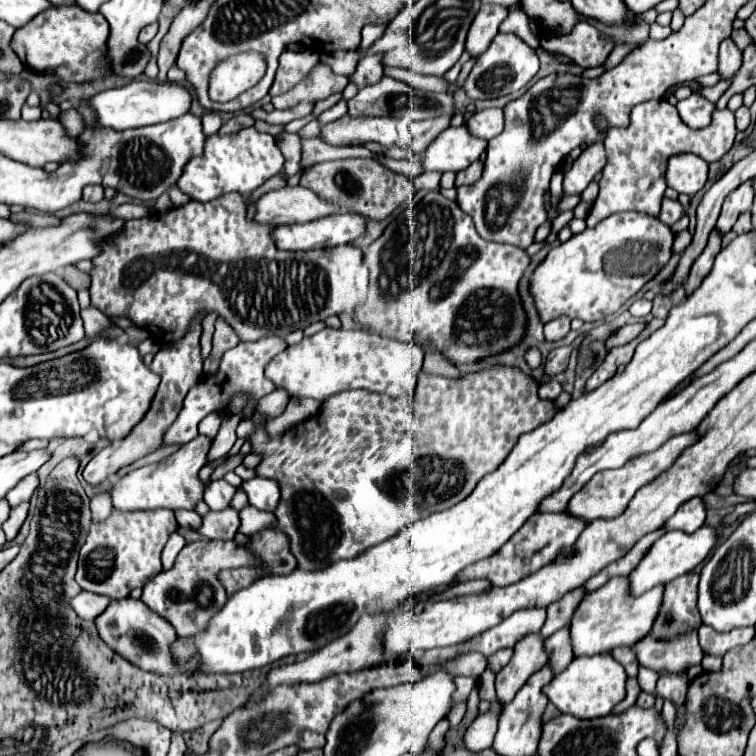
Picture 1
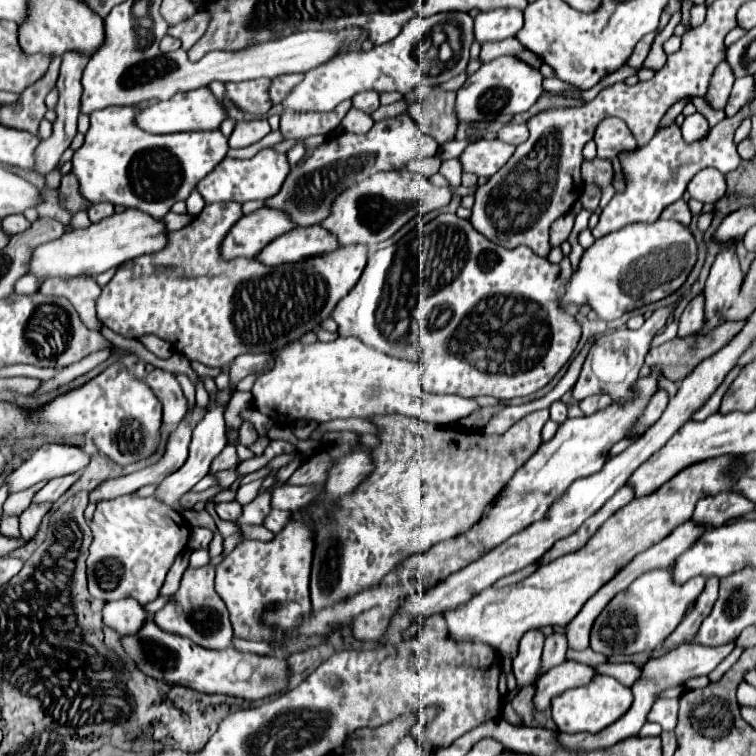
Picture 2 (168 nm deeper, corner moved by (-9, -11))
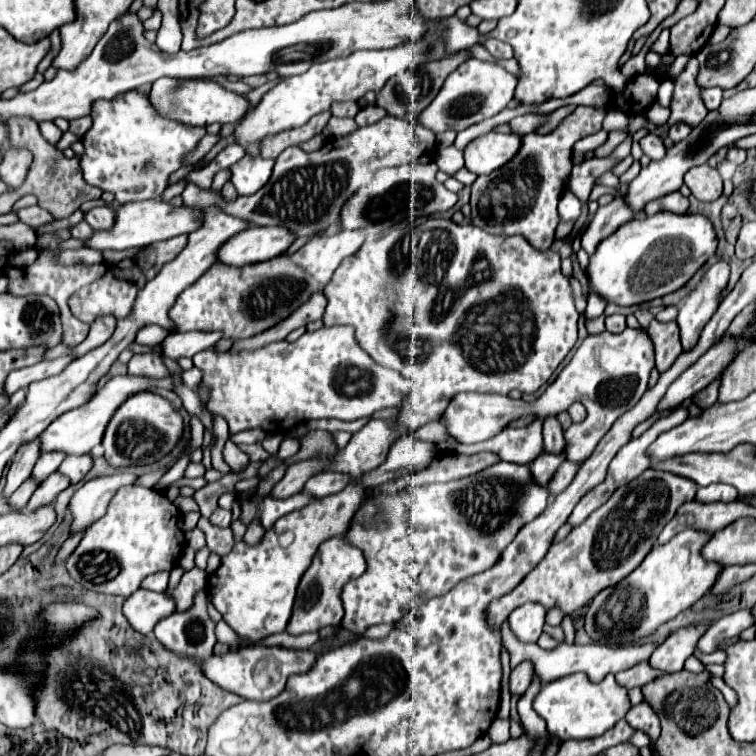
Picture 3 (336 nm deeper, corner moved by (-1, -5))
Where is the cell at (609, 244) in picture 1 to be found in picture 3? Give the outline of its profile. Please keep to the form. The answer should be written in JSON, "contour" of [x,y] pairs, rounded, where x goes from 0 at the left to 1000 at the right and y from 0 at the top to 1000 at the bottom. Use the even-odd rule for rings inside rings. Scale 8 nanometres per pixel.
{"contour":[[[870,279],[868,284],[836,290],[802,313],[780,340],[775,364],[783,385],[804,401],[841,403],[899,382],[944,337],[947,324],[947,308],[931,284]]]}

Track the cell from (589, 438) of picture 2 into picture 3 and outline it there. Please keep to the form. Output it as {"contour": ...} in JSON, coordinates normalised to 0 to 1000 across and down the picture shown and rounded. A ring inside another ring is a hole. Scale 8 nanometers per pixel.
{"contour":[[[749,594],[743,599],[714,599],[701,615],[701,628],[704,628],[704,636],[709,642],[717,642],[717,644],[725,644],[725,639],[730,636],[733,626],[738,623],[741,612],[749,610]]]}

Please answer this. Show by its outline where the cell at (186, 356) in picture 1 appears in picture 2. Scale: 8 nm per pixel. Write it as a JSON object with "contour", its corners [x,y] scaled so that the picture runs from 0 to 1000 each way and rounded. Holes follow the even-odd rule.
{"contour":[[[204,488],[201,493],[193,496],[190,504],[196,507],[196,512],[204,517],[204,522],[212,528],[217,538],[217,562],[233,565],[246,546],[246,528],[241,522],[233,499],[222,491]]]}

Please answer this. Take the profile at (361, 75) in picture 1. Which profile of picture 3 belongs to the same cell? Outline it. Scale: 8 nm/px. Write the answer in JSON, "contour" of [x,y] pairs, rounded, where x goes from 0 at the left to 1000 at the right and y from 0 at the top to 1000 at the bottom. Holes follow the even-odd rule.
{"contour":[[[450,134],[439,139],[439,152],[444,155],[471,155],[476,147],[476,139],[471,134]]]}

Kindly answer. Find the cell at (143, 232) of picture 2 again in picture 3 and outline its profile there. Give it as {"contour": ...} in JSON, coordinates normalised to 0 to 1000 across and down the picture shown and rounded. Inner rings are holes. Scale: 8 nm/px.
{"contour":[[[198,263],[190,269],[167,269],[153,276],[153,292],[146,303],[140,306],[124,306],[116,316],[111,316],[111,324],[116,329],[127,332],[167,332],[177,327],[193,327],[206,319],[220,319],[243,308],[254,308],[267,298],[267,279],[265,276],[251,276],[251,274],[228,274],[220,266],[212,263]]]}

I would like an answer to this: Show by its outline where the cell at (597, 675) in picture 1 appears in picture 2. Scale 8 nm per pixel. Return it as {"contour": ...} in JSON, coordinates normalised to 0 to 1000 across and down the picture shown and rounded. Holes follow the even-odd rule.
{"contour":[[[794,893],[791,898],[786,898],[778,906],[770,906],[770,909],[735,919],[730,925],[728,935],[730,935],[730,951],[738,962],[738,967],[791,970],[791,967],[802,964],[804,959],[815,956],[833,938],[833,933],[836,933],[836,914],[831,909],[825,909],[823,903],[817,903],[812,896]]]}

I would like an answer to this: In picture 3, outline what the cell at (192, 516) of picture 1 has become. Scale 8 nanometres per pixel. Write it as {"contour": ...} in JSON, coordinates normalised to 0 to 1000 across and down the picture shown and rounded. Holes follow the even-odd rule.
{"contour":[[[259,697],[259,700],[254,700],[254,702],[246,702],[246,718],[254,724],[254,726],[267,726],[270,721],[272,721],[272,716],[270,716],[270,705]]]}

